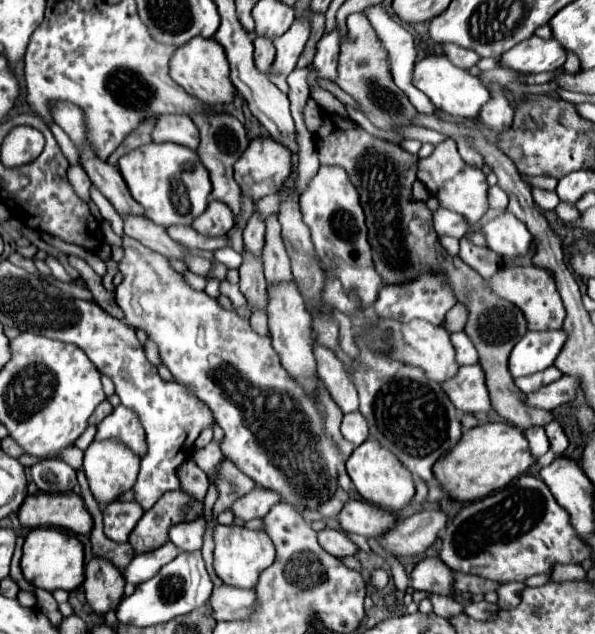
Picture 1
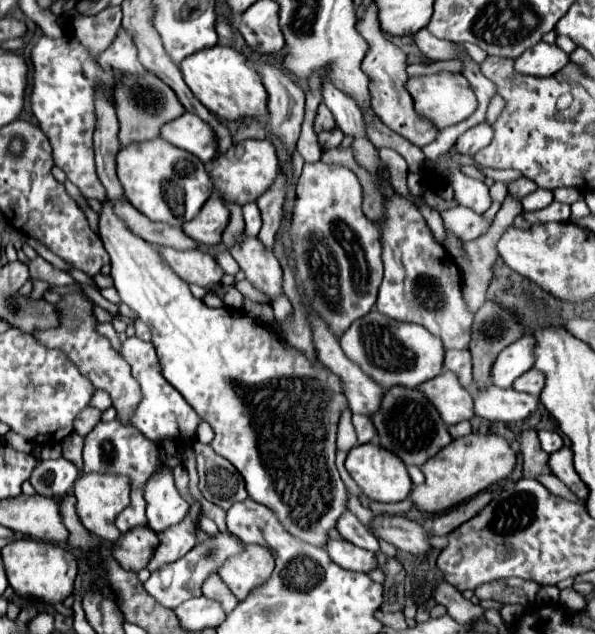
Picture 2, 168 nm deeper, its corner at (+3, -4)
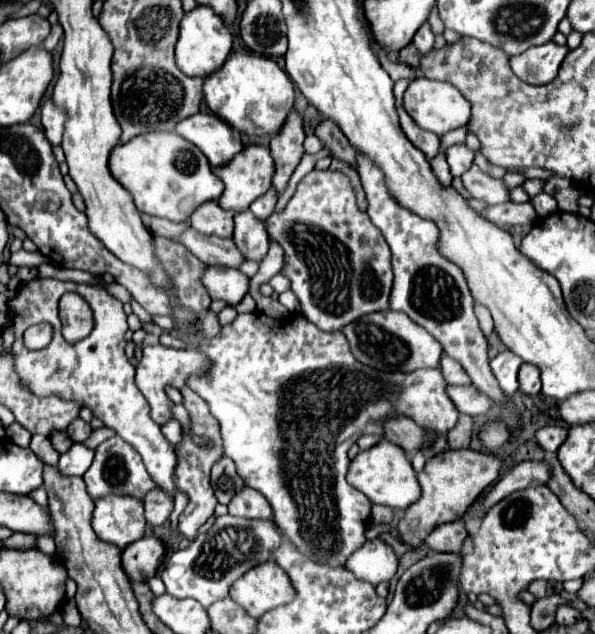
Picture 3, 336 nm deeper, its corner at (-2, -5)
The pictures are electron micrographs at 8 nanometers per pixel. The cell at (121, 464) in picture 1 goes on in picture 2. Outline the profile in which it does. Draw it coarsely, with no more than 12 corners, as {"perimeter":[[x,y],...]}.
{"perimeter":[[85,473],[77,515],[93,535],[117,541],[115,515],[129,503],[129,477]]}

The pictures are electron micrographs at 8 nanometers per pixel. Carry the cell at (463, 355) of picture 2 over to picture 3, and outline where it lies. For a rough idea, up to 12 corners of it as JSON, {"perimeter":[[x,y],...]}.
{"perimeter":[[446,354],[440,372],[448,384],[470,384],[464,368]]}

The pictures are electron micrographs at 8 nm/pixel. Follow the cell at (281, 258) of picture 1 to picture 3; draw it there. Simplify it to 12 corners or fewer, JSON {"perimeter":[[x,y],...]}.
{"perimeter":[[290,112],[272,136],[276,170],[272,184],[282,192],[304,156],[302,118]]}

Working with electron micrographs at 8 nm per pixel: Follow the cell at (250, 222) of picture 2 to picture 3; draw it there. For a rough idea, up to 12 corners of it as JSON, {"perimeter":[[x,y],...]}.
{"perimeter":[[270,186],[250,210],[266,220],[278,202],[276,188]]}

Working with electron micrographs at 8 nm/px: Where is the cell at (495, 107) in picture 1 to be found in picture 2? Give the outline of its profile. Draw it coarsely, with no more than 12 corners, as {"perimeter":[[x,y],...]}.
{"perimeter":[[493,123],[467,129],[455,143],[461,155],[475,155],[493,139]]}

